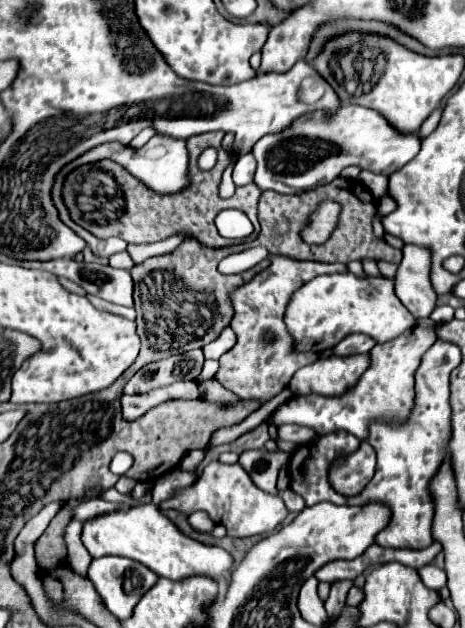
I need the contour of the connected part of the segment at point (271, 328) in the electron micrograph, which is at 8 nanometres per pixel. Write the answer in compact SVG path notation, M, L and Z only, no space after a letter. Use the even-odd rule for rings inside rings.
M273 256L267 270L233 292L235 316L231 320L231 328L237 334L237 344L219 358L221 368L215 378L243 400L253 398L259 402L267 402L275 394L279 394L299 368L319 360L317 352L293 352L293 340L289 332L285 332L287 328L283 324L283 314L293 292L319 274L335 274L345 270L345 264L299 262L285 256Z

